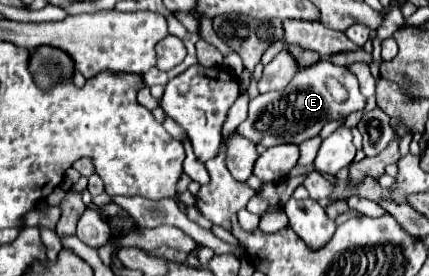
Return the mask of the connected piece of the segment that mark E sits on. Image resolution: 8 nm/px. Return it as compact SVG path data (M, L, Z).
M329 59L301 69L281 93L257 95L249 101L249 117L237 127L237 133L255 145L273 147L281 143L299 145L305 139L319 135L325 123L347 117L357 111L355 101L363 97L353 73L347 67L337 67Z

